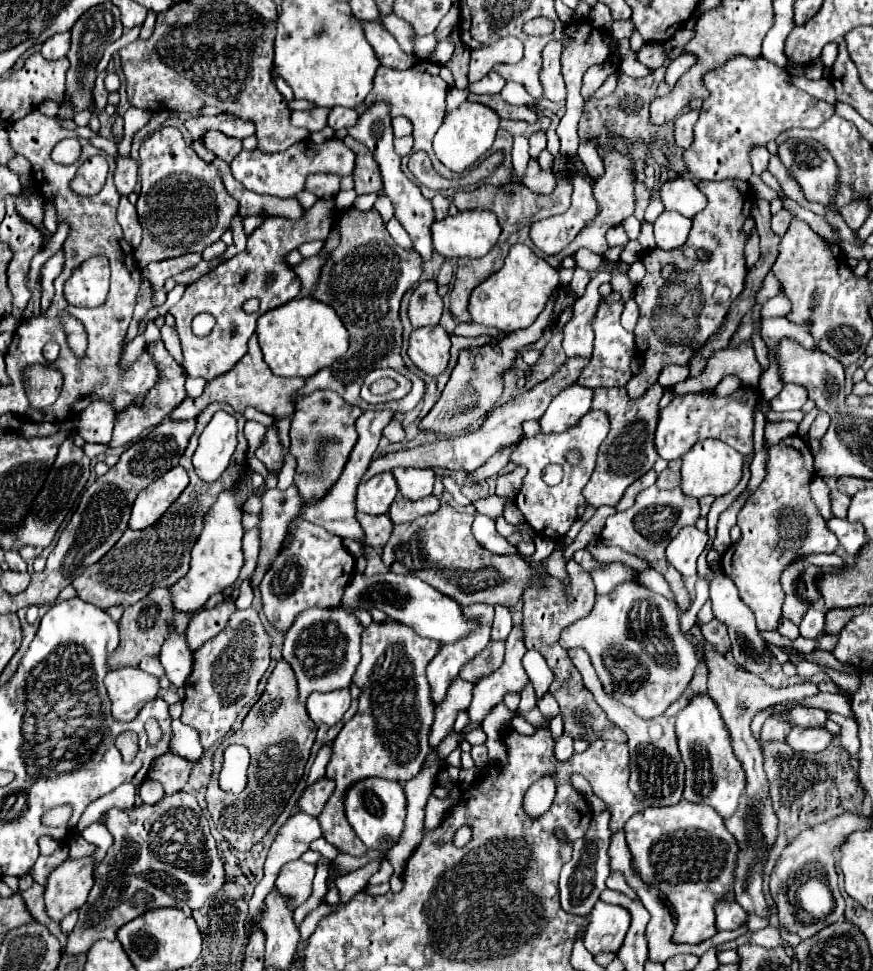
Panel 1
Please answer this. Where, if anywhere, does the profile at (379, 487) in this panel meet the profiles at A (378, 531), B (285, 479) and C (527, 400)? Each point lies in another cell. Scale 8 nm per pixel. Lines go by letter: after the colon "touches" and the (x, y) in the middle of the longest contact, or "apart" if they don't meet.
A: touches (371, 514)
B: apart
C: touches (375, 475)

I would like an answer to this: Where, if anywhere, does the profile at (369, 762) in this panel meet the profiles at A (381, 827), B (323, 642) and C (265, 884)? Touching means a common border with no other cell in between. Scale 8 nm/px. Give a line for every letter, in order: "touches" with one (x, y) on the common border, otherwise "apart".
A: touches (342, 803)
B: touches (354, 671)
C: touches (320, 826)

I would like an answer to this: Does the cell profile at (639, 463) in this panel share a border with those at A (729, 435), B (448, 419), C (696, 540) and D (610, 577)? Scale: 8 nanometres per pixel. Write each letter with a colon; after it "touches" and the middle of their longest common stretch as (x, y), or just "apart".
A: touches (654, 434)
B: apart
C: apart
D: apart

